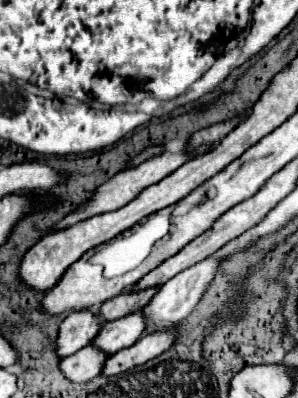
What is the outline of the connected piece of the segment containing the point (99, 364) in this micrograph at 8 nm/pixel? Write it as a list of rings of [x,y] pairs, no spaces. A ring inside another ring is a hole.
[[[88,344],[82,350],[78,350],[76,354],[64,358],[60,362],[60,366],[62,366],[64,376],[68,376],[68,380],[72,380],[72,382],[88,382],[88,380],[102,374],[108,356],[110,356],[108,352]]]

